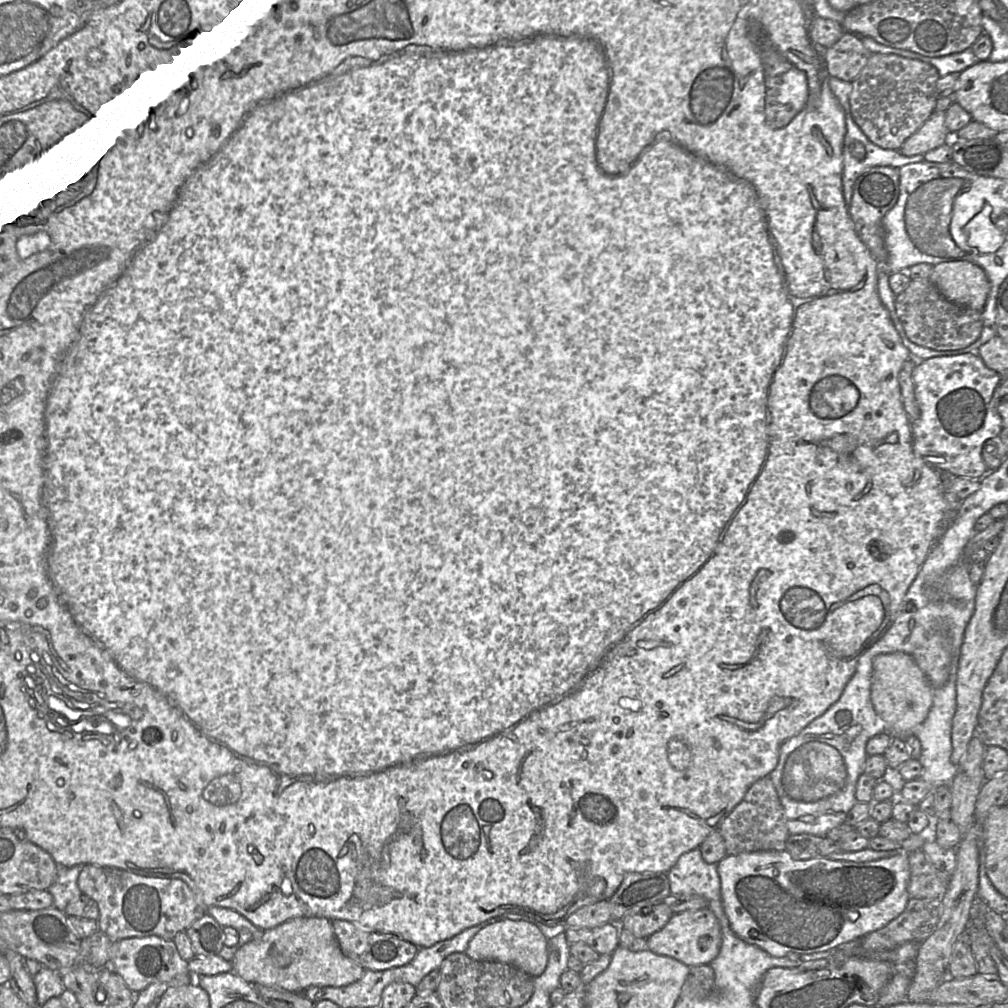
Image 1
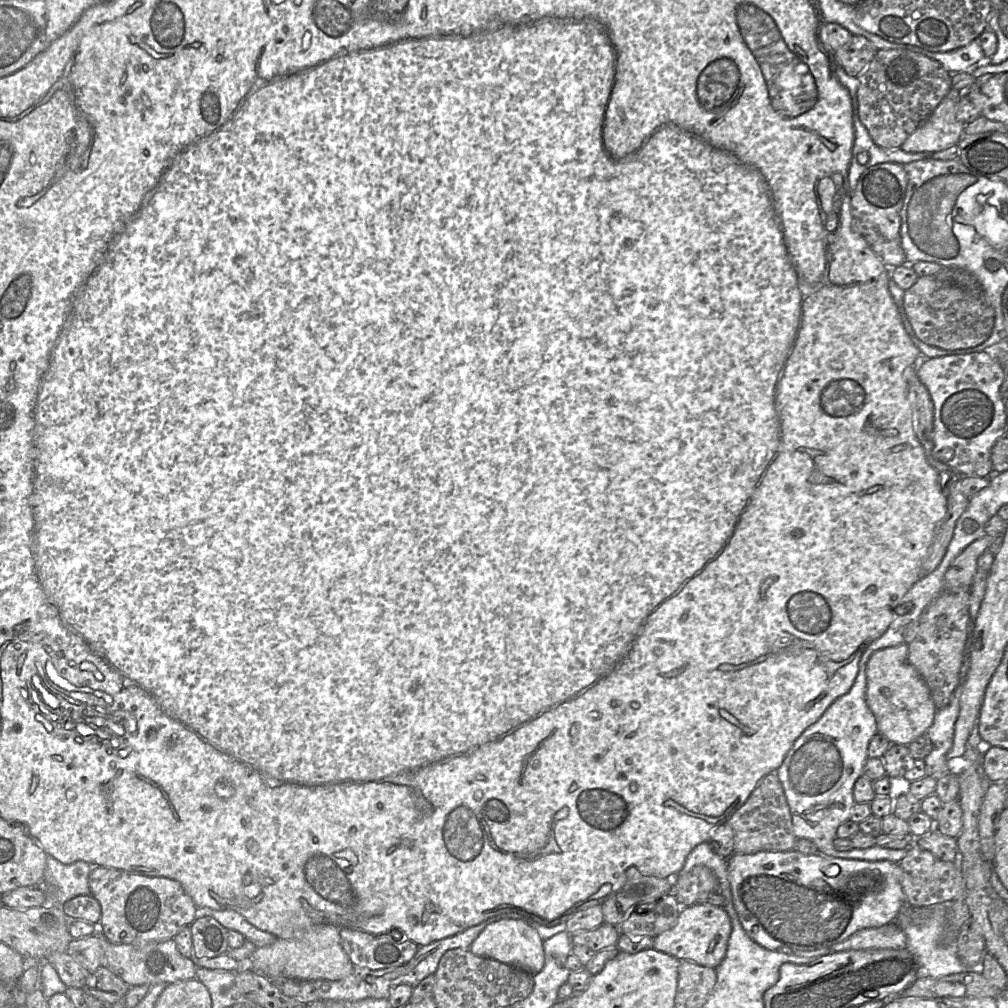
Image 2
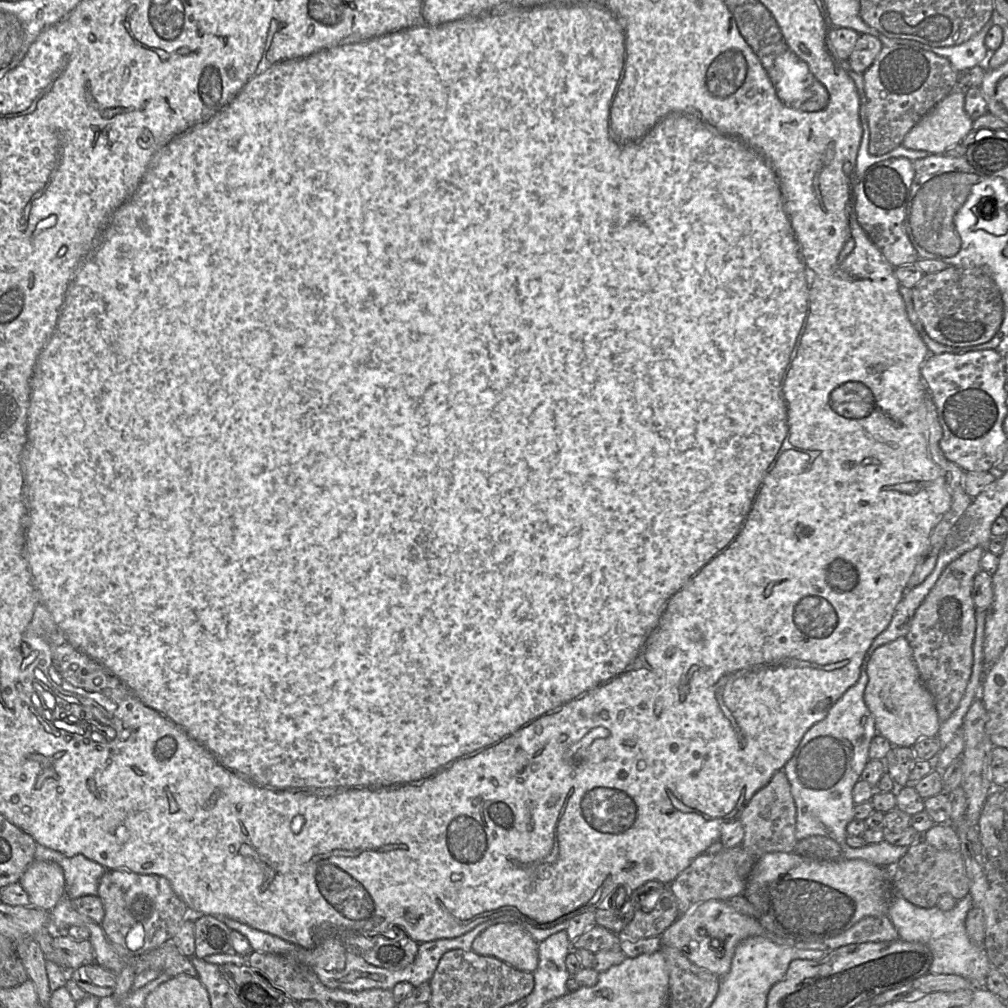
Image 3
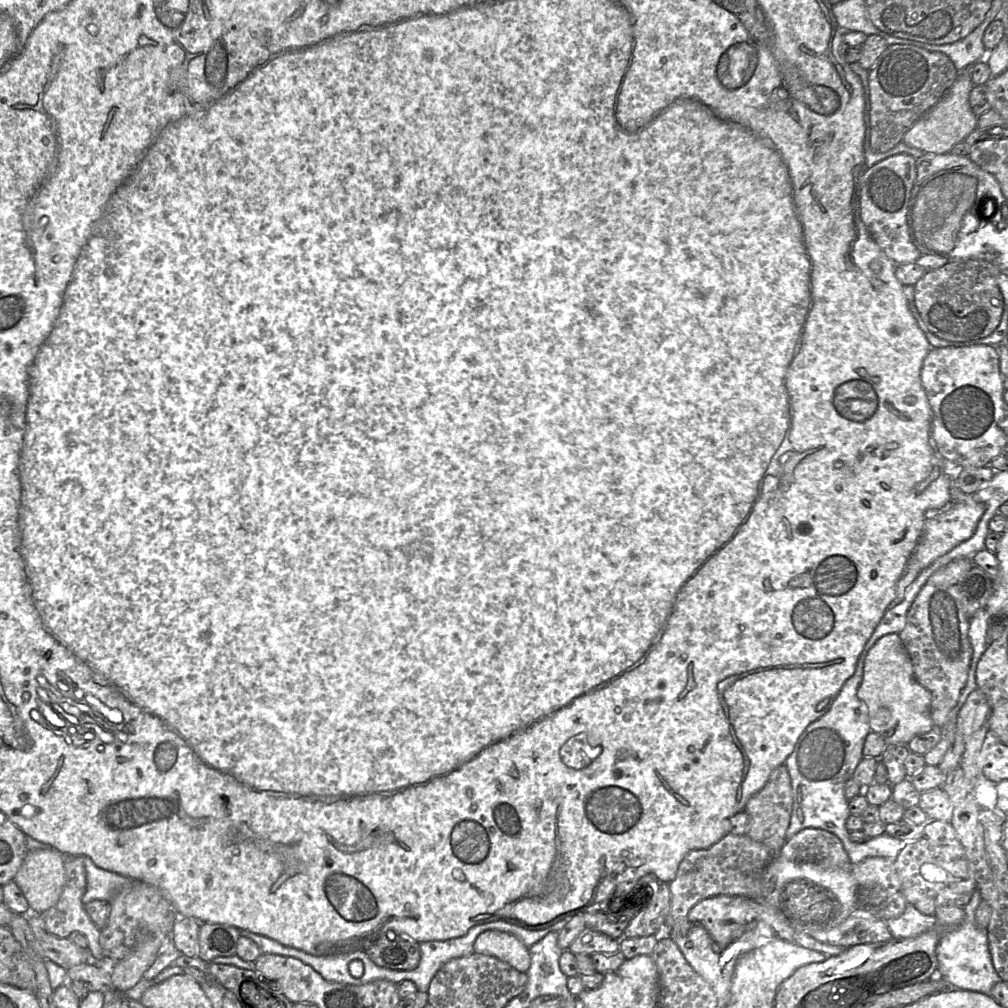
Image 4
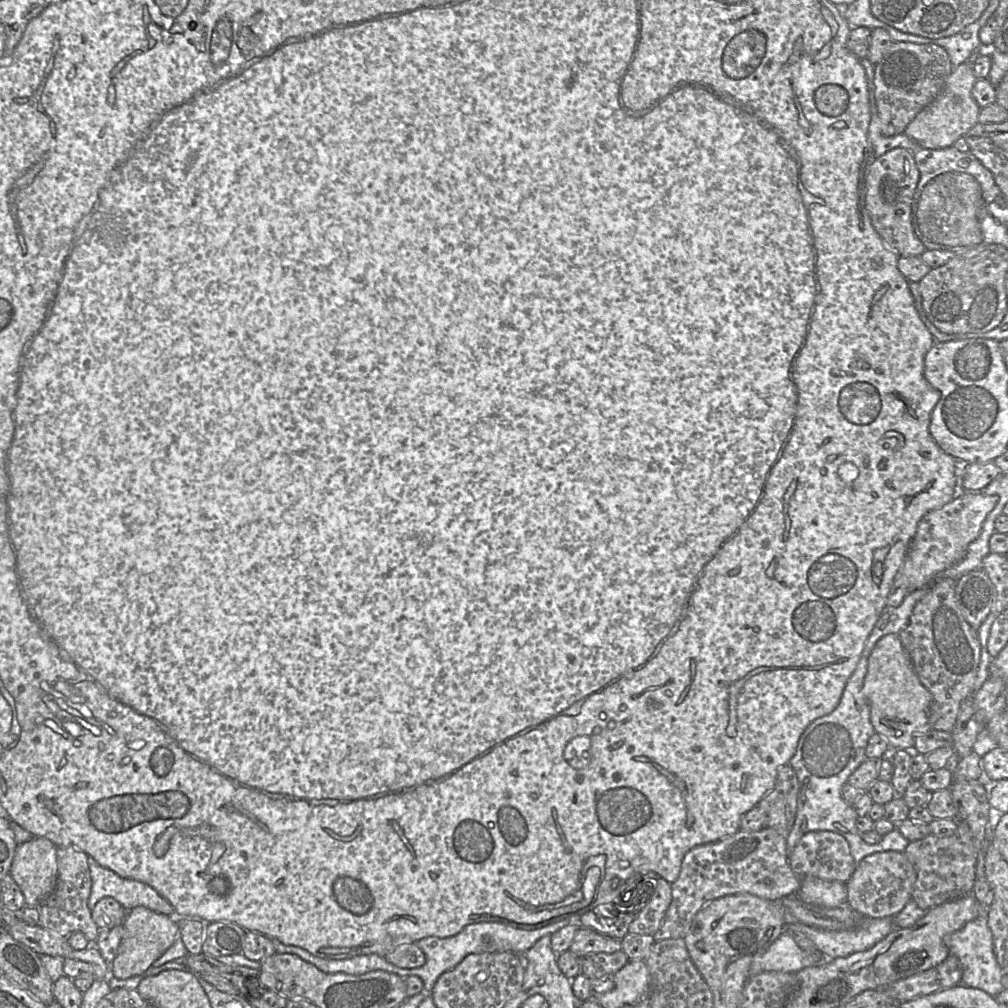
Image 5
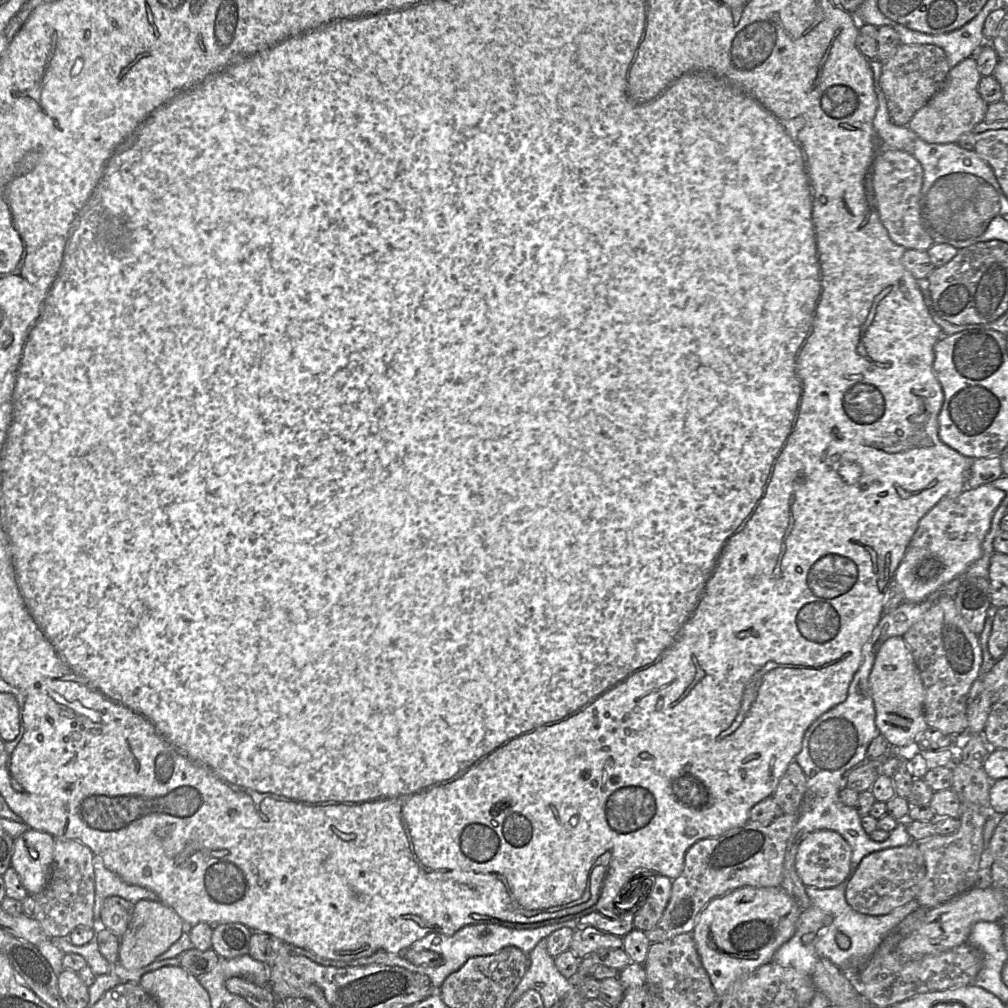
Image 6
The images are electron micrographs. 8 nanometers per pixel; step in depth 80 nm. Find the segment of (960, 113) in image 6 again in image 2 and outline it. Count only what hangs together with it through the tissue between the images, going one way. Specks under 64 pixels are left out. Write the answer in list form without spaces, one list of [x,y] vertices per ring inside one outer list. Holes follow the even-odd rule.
[[[947,96],[931,115],[902,143],[905,152],[937,152],[957,144],[964,135],[964,126],[956,118],[957,99]]]

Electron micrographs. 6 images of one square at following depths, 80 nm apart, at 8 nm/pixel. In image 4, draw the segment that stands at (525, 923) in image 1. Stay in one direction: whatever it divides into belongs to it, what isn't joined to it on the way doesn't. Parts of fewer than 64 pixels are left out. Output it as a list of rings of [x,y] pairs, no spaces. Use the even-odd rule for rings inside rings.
[[[500,930],[481,933],[474,943],[474,952],[496,957],[524,973],[531,965],[529,948],[516,936]]]

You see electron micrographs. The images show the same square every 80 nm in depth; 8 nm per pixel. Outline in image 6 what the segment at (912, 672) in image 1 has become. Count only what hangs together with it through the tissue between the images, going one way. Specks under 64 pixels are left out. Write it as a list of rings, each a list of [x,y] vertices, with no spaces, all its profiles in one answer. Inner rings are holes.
[[[901,636],[888,638],[879,648],[869,675],[869,687],[875,707],[875,724],[889,745],[899,751],[909,751],[917,737],[929,726],[924,715],[925,689],[913,655]]]

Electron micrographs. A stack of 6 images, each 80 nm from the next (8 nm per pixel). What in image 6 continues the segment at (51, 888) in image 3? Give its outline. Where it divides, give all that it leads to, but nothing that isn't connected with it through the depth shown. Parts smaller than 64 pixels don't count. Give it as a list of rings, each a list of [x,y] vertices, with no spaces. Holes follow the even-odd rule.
[[[29,828],[14,840],[11,867],[18,873],[29,895],[40,893],[47,885],[53,862],[54,837],[47,832]]]

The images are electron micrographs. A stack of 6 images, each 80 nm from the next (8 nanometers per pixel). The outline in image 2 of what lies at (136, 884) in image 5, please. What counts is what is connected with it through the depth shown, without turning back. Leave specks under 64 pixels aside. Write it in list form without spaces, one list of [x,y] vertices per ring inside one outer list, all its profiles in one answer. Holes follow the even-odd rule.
[[[48,855],[44,875],[44,885],[54,896],[54,902],[63,906],[67,901],[81,895],[90,895],[88,877],[97,864],[76,861],[63,864]]]

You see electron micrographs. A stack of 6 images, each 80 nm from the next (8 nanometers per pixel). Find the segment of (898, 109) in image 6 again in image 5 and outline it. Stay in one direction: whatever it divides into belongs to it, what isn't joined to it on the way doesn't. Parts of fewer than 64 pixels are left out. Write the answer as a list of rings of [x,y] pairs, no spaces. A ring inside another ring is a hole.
[[[894,42],[875,65],[874,96],[881,133],[884,136],[903,133],[916,115],[939,95],[953,69],[946,50],[936,44]]]

